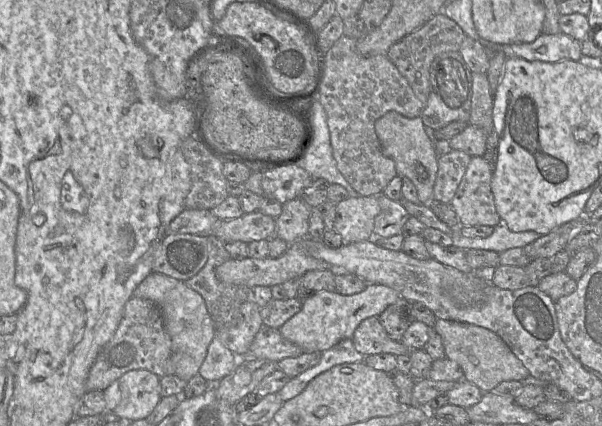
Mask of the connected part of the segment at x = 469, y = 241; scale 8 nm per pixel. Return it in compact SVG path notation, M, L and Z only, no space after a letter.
M504 221L493 228L493 233L486 238L467 238L460 233L460 229L452 229L453 246L464 250L491 250L502 253L508 249L521 247L535 241L540 235L534 231L513 232L508 229Z

